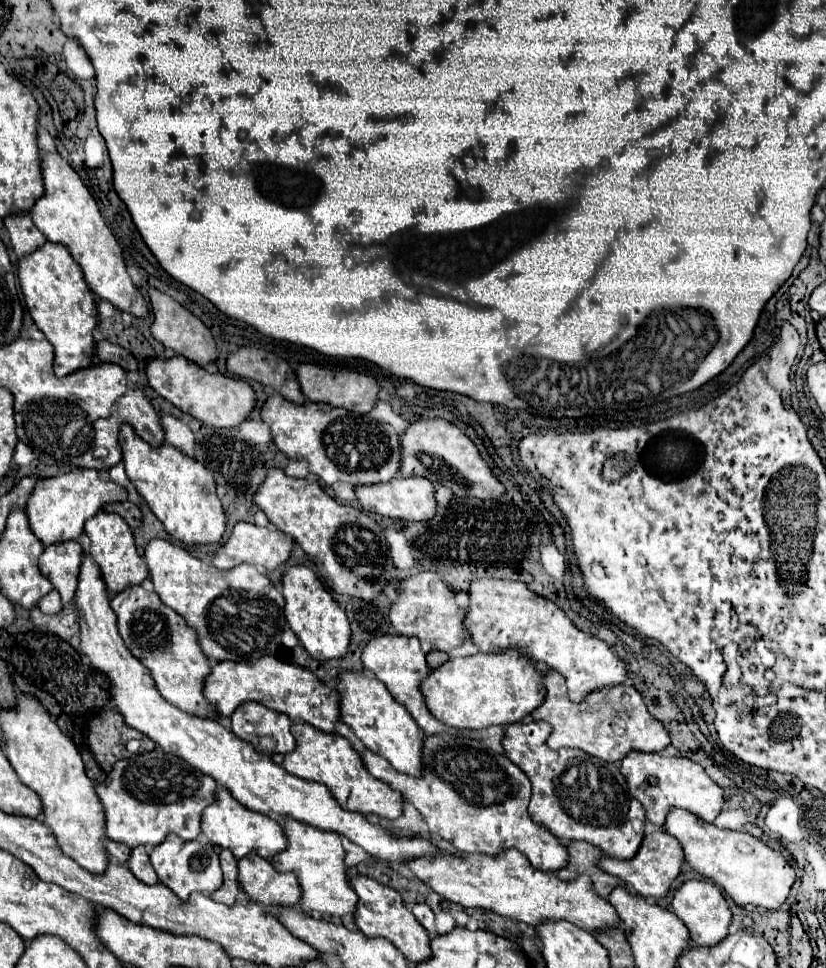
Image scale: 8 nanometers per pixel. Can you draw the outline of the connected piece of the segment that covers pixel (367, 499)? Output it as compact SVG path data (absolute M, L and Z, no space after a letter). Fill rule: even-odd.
M394 477L390 483L374 483L370 487L358 485L354 487L354 491L364 511L378 513L382 517L392 517L392 519L402 519L402 521L426 521L426 519L432 519L436 513L434 487L430 479Z

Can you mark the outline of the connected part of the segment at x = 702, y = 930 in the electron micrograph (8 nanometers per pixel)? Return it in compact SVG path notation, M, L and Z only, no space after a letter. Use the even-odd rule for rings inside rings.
M686 881L682 883L674 895L672 895L672 911L684 921L684 925L690 931L690 939L694 945L716 945L728 935L728 925L730 925L730 909L728 903L722 895L722 891L706 881Z

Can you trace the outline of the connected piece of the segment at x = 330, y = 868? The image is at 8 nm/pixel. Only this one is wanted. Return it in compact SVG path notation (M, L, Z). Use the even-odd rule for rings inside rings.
M284 819L282 829L288 847L272 857L272 865L276 871L292 871L298 877L302 887L302 909L312 917L342 917L346 913L354 913L358 895L346 879L346 851L340 835L334 835L332 831L318 831L318 827L306 827L306 823L298 823L296 819Z

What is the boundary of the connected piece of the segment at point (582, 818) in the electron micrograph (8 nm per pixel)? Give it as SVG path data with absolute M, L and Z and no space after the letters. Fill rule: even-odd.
M518 721L506 725L504 755L516 763L532 783L528 813L560 841L586 841L616 859L632 859L644 837L644 807L630 797L620 763L594 759L578 749L564 753L546 747L552 727L546 721Z

